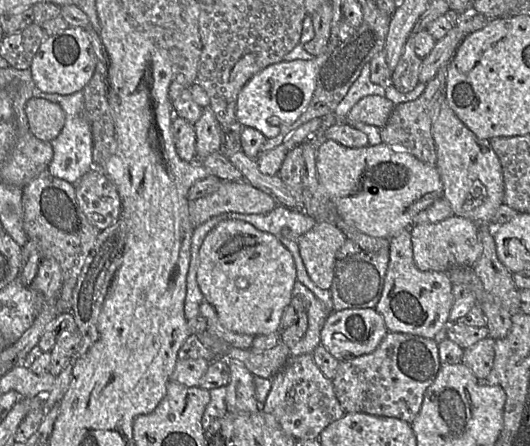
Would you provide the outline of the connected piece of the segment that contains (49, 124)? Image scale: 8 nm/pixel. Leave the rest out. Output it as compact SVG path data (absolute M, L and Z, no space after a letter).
M43 98L28 100L25 115L31 133L43 141L55 139L65 124L65 114L61 106Z

